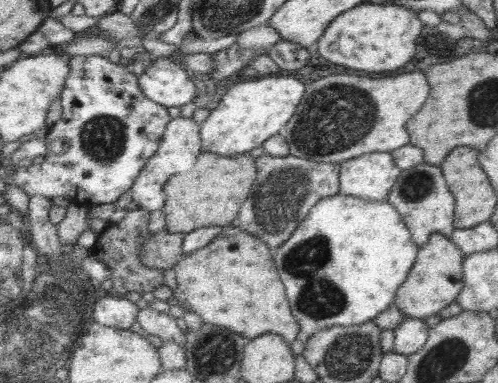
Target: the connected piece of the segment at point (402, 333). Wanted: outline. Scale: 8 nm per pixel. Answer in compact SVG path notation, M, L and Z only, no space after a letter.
M407 317L396 329L394 351L405 355L419 353L429 341L431 328L424 319Z

